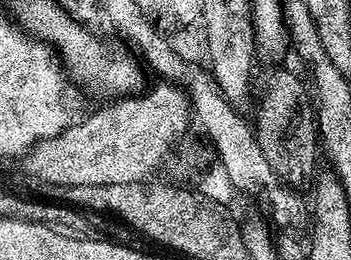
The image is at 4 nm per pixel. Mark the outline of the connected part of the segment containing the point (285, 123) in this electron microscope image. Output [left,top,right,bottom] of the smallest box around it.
[253,66,321,186]

